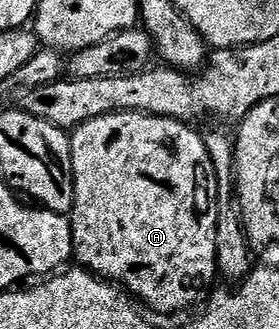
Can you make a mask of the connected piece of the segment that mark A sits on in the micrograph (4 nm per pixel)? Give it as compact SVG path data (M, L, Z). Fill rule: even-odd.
M109 113L103 117L92 119L88 123L84 123L79 129L73 130L69 134L70 139L70 154L72 155L72 175L74 176L74 208L68 214L70 230L72 231L72 239L74 240L74 255L73 260L77 262L81 268L88 273L95 273L111 283L117 283L121 288L125 289L131 297L137 299L147 310L155 309L158 313L182 313L185 309L190 309L198 300L207 296L208 290L215 284L218 277L218 264L216 263L216 215L218 214L218 184L216 183L216 171L212 167L212 159L206 150L206 143L203 134L197 133L196 130L185 121L177 121L171 117L153 117L147 113Z

